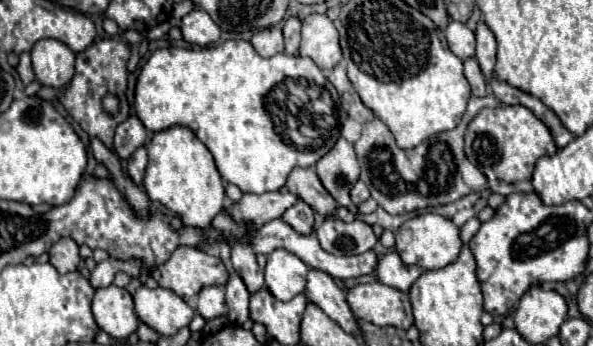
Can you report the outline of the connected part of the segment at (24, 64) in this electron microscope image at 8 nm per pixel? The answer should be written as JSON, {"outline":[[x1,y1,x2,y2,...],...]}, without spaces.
{"outline":[[21,54,21,60,19,60,19,66,17,66,17,72,19,72,19,78,21,82,27,86,29,82,35,80,35,74,33,74,33,68,31,68,31,58,29,54]]}

